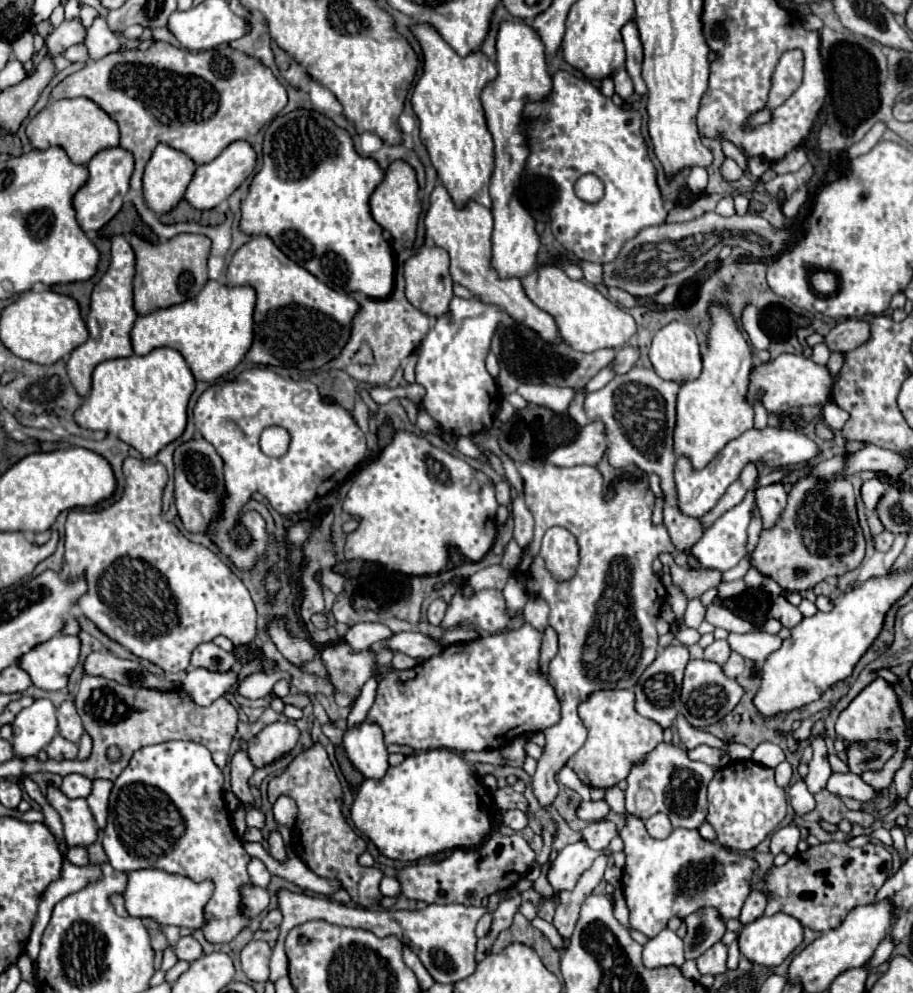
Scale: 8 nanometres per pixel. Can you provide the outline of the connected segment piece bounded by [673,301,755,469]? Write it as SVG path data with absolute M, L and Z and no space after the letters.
M715 301L709 305L709 333L707 347L701 351L703 373L699 379L683 383L677 395L677 425L675 425L675 453L687 455L695 469L703 469L727 441L743 435L753 425L753 405L747 401L749 375L755 367L753 349L737 329L735 317L727 303Z

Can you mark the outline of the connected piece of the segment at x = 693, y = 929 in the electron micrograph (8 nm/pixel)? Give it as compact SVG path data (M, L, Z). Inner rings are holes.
M699 909L697 913L687 915L683 921L687 925L687 935L683 939L685 959L697 959L725 933L725 921L719 917L717 909Z

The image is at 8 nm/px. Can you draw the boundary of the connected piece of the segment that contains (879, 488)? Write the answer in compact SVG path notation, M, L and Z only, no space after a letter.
M879 479L863 481L863 485L861 485L861 497L863 497L863 503L865 503L871 511L875 511L877 501L881 499L883 491L885 491L885 487L883 487L883 483L881 483Z

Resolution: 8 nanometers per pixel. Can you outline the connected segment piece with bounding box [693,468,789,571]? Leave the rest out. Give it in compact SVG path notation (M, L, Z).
M783 468L772 470L753 485L748 491L743 503L737 507L729 509L725 515L721 515L705 533L703 537L693 545L693 555L705 569L717 569L717 571L727 571L733 569L743 557L745 557L745 545L747 545L747 527L751 521L751 509L756 506L755 490L761 486L782 481L789 473Z

